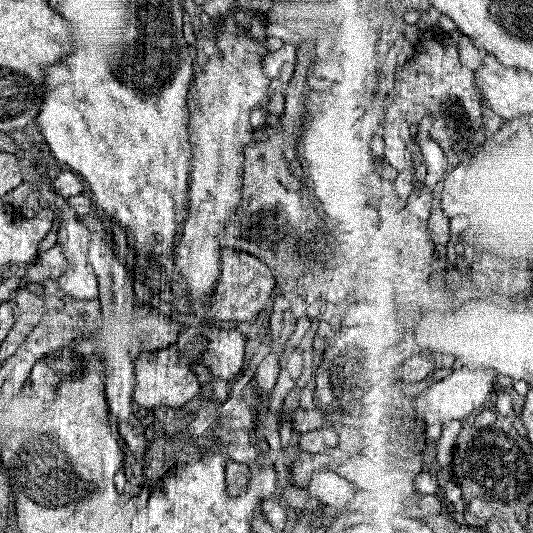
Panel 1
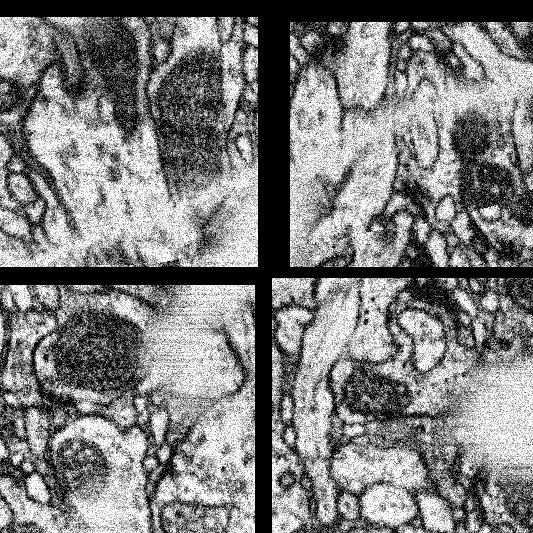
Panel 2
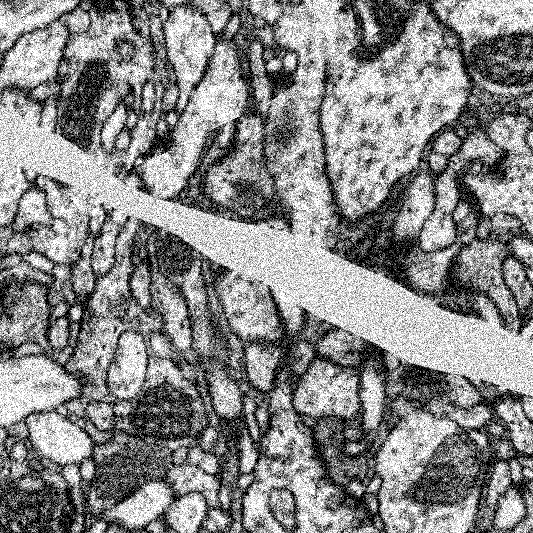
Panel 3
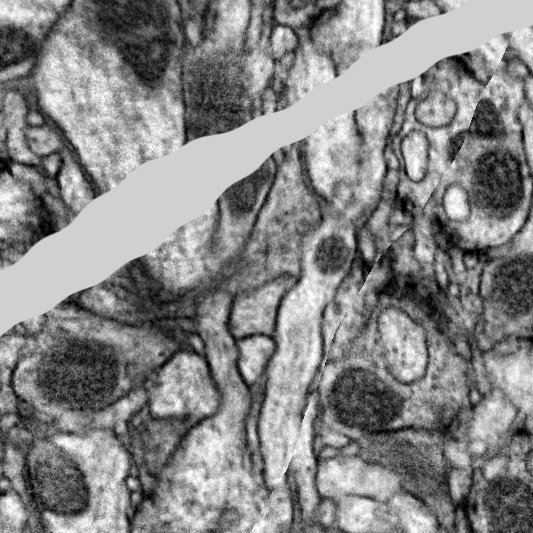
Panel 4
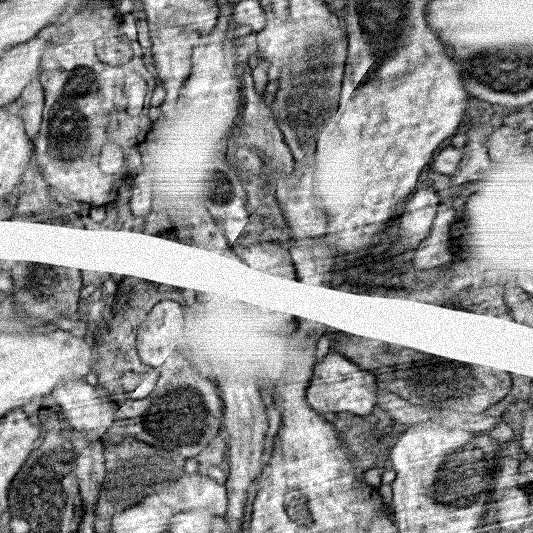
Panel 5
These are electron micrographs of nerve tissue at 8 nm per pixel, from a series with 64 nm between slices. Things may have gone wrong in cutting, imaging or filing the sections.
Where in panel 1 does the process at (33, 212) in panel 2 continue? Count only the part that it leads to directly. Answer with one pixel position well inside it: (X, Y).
(83, 207)

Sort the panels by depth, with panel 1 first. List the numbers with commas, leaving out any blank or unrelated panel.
1, 3, 5, 4, 2

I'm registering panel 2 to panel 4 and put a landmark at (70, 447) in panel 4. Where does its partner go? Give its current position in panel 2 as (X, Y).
(91, 427)

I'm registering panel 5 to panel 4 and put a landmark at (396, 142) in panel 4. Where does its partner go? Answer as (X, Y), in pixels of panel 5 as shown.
(151, 83)

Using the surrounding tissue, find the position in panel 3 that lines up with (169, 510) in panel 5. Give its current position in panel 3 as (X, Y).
(160, 498)

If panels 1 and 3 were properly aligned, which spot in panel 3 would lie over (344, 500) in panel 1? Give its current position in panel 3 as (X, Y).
(181, 519)

